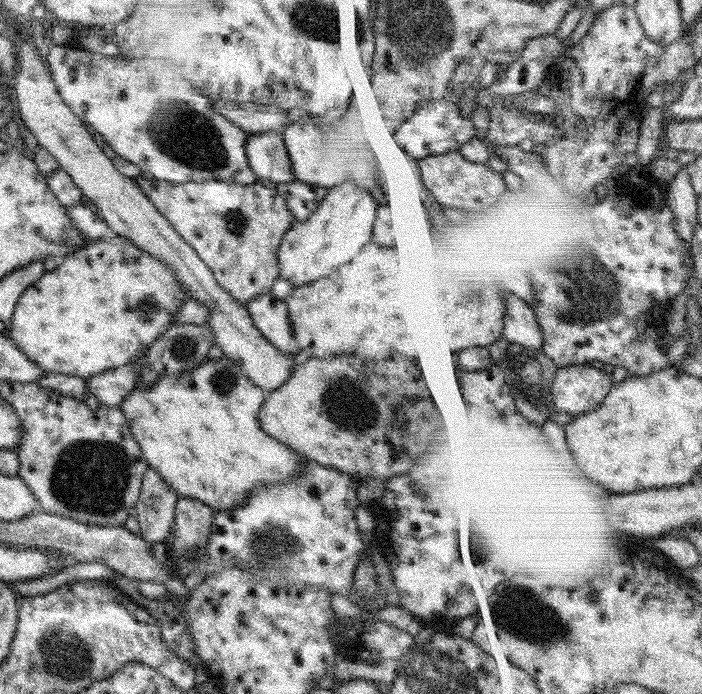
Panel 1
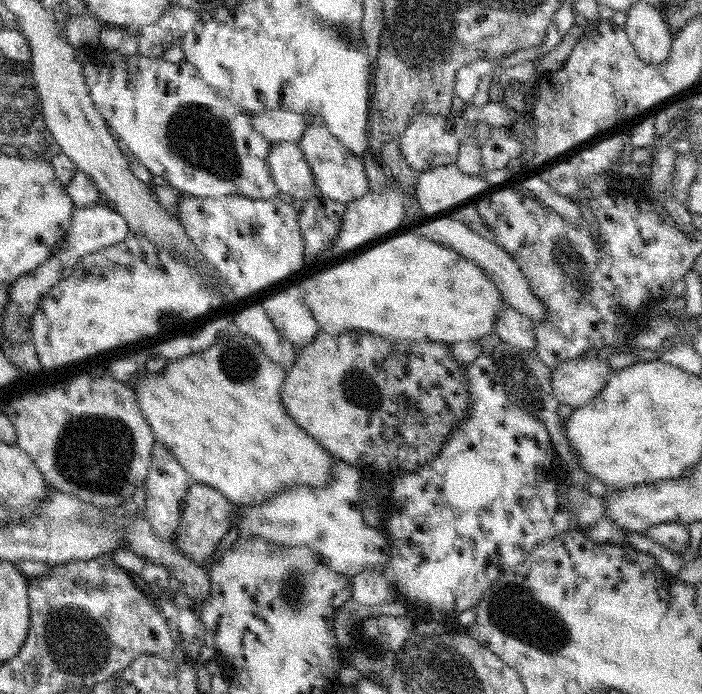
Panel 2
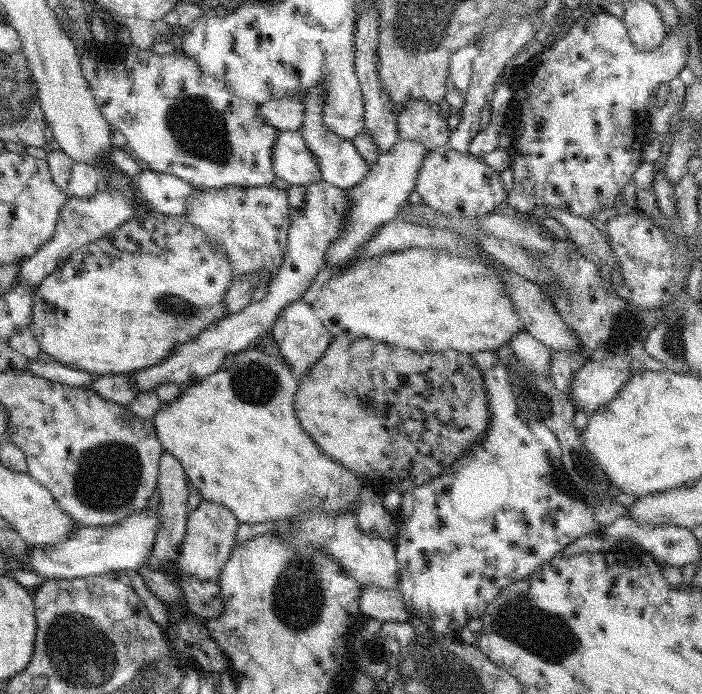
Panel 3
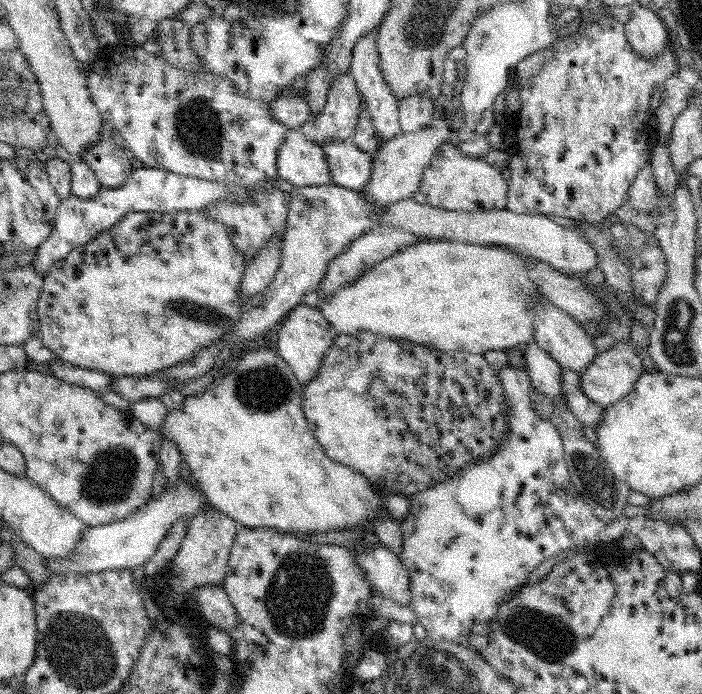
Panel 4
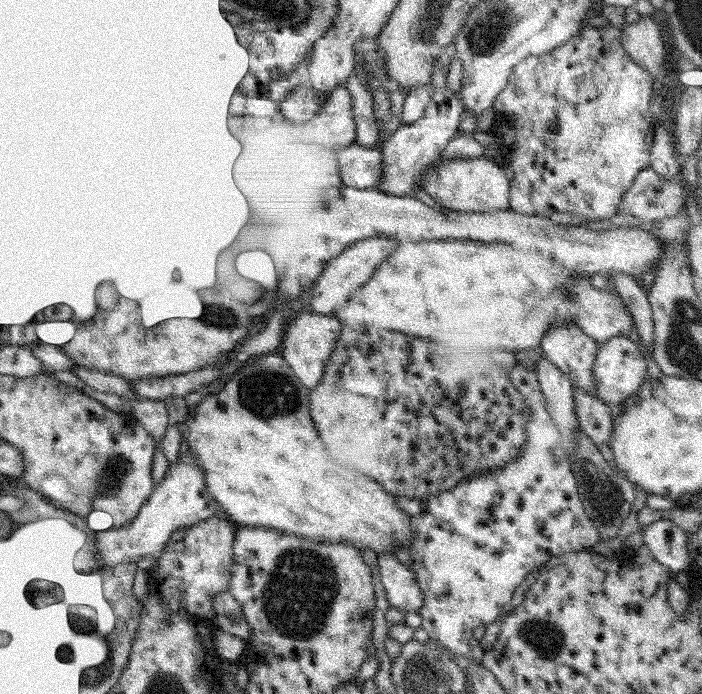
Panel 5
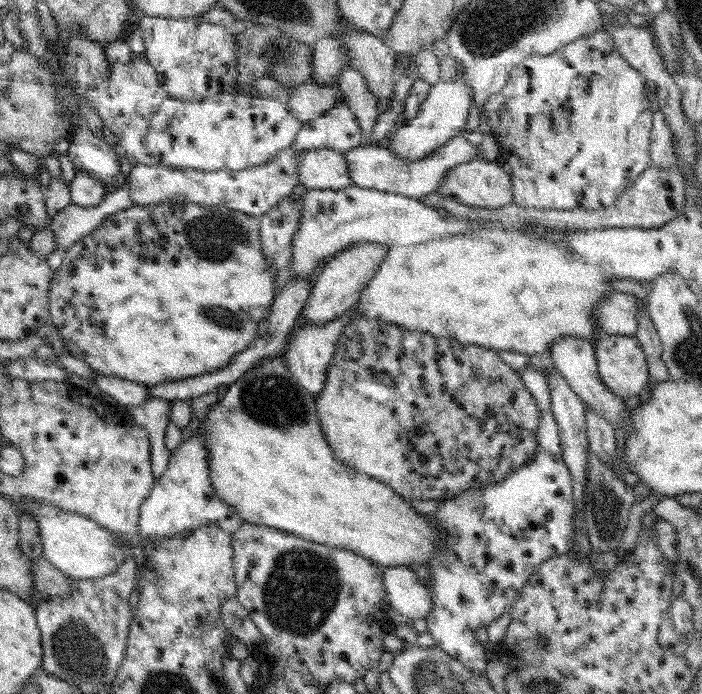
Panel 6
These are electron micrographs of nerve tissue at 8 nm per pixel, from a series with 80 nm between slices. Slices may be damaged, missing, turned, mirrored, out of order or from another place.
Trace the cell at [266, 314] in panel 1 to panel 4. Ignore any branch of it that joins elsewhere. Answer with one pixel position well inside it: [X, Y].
[305, 336]

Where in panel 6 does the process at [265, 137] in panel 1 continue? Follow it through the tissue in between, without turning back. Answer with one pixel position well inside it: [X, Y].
[328, 170]

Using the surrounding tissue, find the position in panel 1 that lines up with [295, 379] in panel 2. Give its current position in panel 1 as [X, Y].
[282, 397]

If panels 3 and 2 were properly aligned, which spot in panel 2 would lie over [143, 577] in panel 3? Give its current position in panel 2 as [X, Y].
[138, 565]

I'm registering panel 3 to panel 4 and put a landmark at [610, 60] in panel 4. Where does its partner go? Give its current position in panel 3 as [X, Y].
[610, 60]

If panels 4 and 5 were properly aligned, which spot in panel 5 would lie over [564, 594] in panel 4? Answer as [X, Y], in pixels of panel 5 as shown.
[564, 594]

